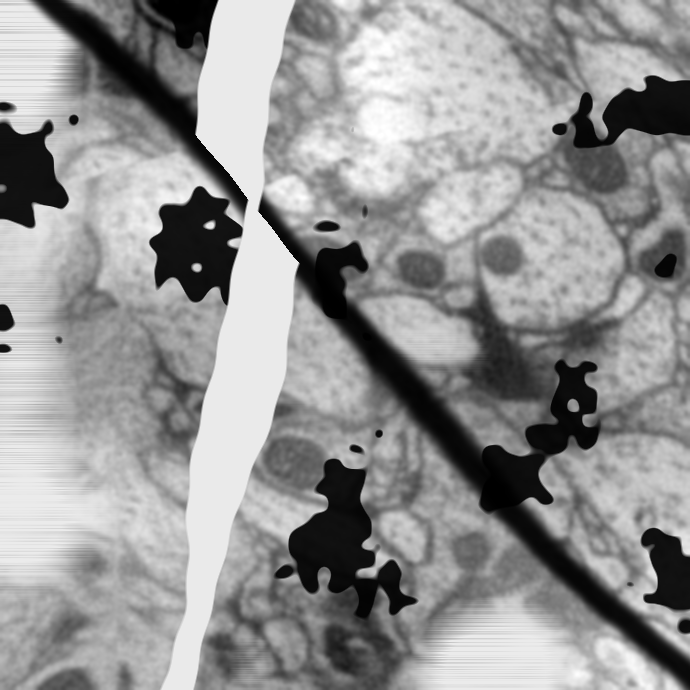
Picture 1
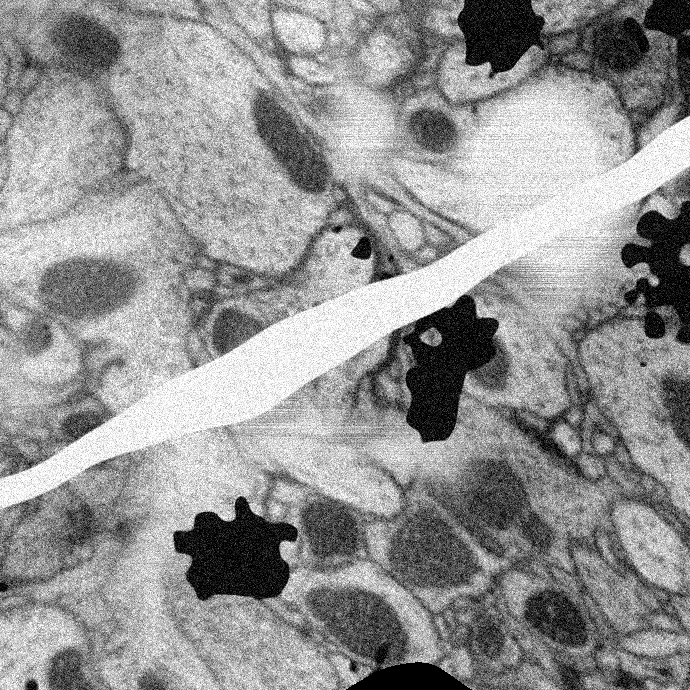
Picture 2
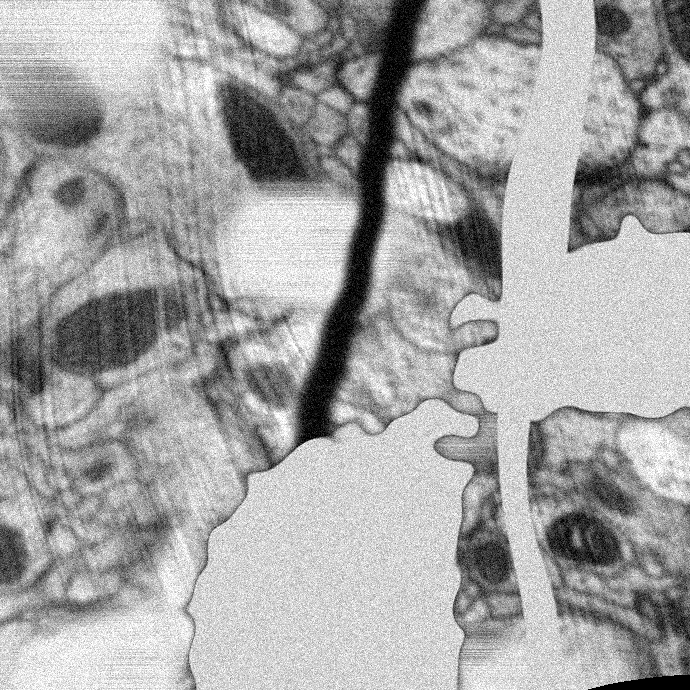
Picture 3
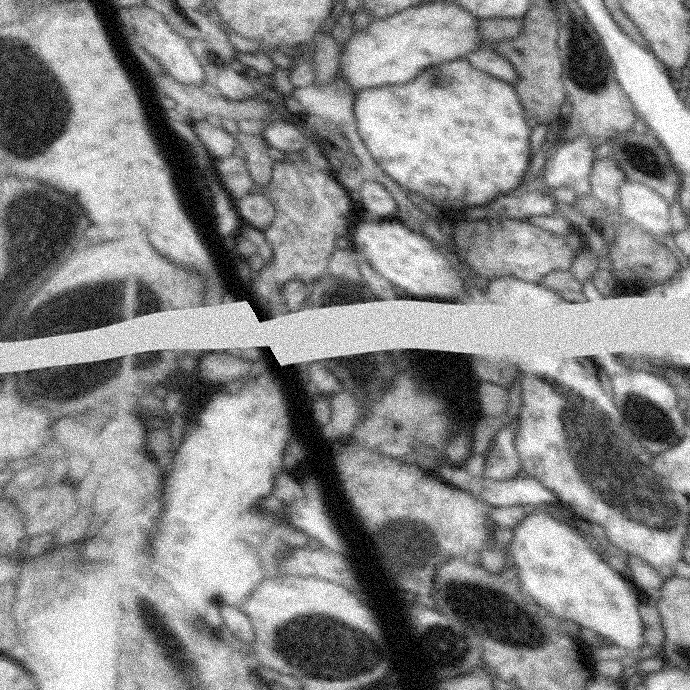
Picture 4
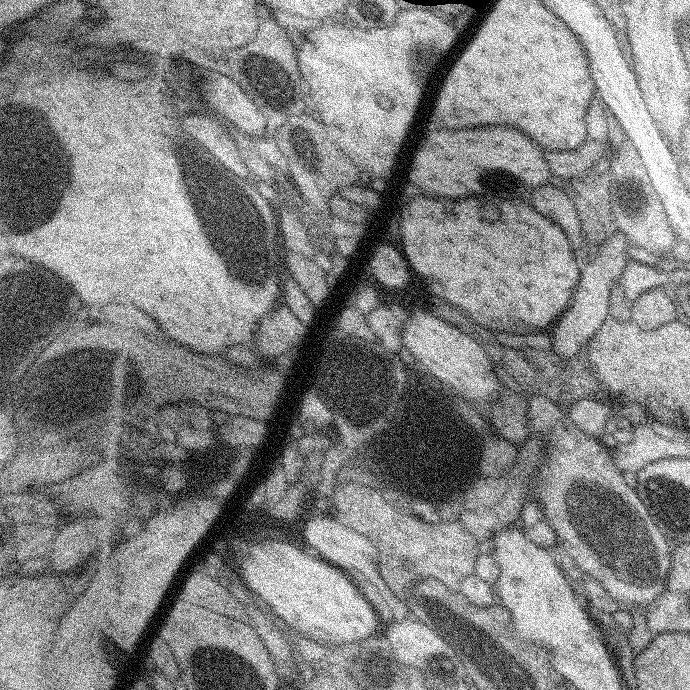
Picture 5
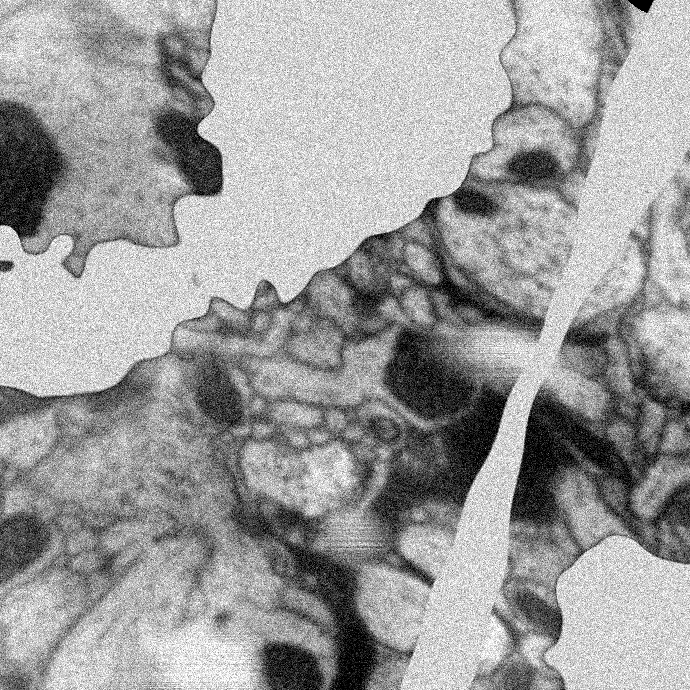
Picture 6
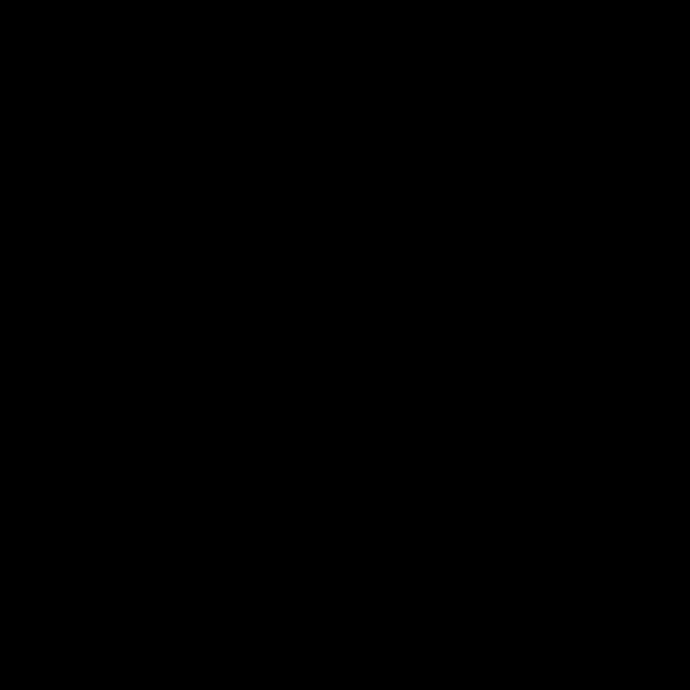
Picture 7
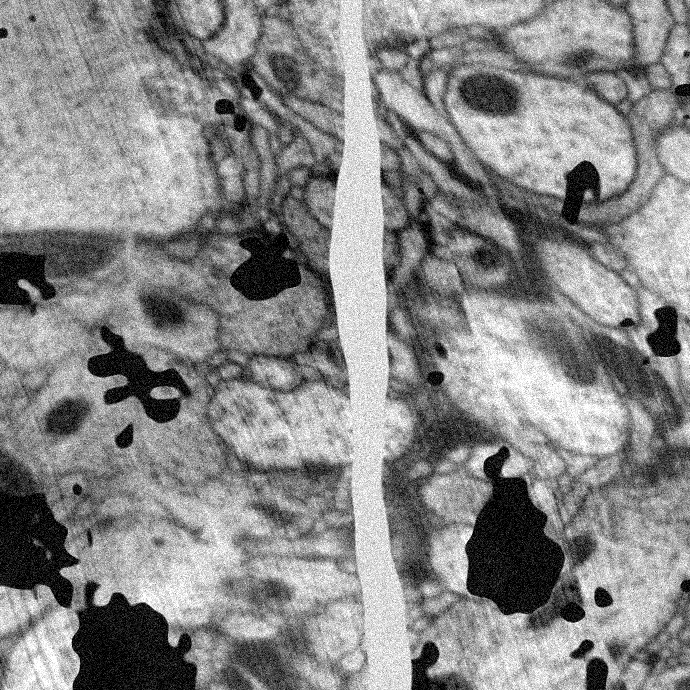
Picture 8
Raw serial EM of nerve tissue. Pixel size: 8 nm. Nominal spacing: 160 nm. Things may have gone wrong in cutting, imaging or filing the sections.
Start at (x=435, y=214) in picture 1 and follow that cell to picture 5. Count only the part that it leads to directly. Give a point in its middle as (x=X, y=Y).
(x=500, y=162)

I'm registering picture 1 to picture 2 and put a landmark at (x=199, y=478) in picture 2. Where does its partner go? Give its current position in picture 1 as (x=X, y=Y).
(x=166, y=559)

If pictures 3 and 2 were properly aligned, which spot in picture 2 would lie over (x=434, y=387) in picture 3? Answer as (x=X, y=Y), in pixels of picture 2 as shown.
(x=467, y=428)

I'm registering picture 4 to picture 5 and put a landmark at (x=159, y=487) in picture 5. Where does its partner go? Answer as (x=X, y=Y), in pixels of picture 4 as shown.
(x=172, y=434)

